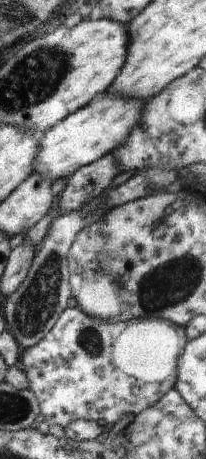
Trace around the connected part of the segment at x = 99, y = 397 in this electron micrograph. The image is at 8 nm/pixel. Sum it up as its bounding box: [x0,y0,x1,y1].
[19,308,188,428]

